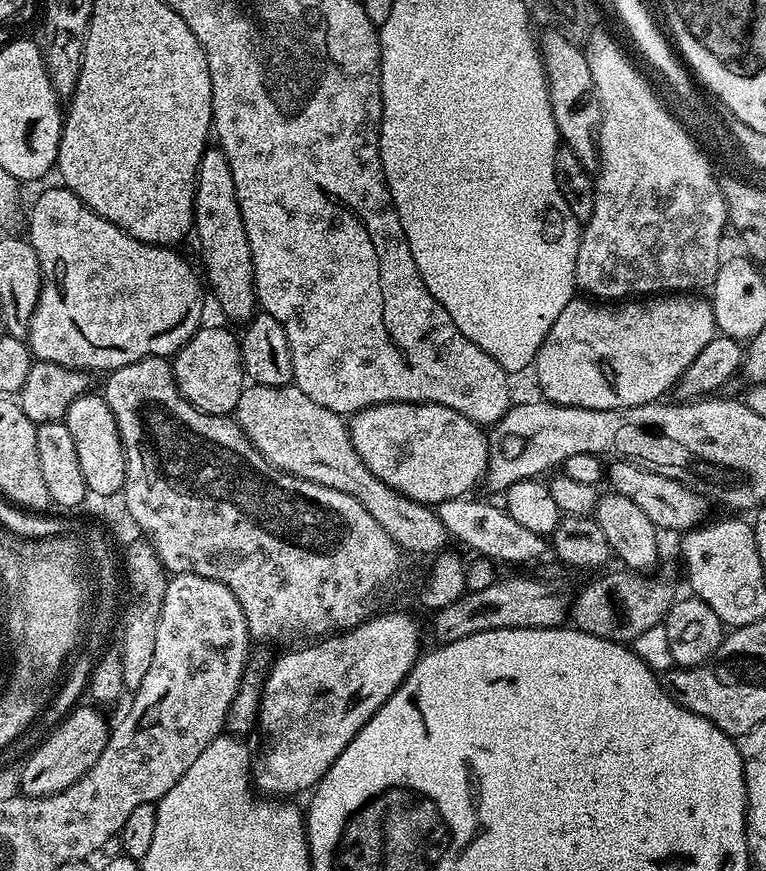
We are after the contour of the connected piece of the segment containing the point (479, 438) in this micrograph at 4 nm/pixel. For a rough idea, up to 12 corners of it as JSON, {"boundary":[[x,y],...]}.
{"boundary":[[436,403],[355,413],[371,473],[420,504],[485,479],[481,425]]}

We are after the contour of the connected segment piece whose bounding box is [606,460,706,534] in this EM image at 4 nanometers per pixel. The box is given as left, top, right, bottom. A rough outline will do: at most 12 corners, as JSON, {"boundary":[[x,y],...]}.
{"boundary":[[612,460],[606,484],[657,530],[705,519],[706,501],[674,478]]}

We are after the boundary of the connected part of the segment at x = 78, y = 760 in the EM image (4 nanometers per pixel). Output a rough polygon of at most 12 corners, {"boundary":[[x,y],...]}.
{"boundary":[[77,706],[23,761],[19,791],[53,796],[98,762],[110,724]]}

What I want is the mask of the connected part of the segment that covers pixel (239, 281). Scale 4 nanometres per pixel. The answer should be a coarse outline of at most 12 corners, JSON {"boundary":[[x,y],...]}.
{"boundary":[[198,162],[192,215],[216,300],[232,320],[258,308],[230,162]]}

